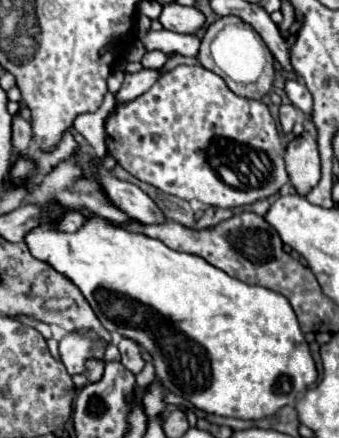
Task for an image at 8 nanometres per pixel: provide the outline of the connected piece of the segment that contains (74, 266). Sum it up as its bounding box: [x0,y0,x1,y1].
[25,217,317,421]

